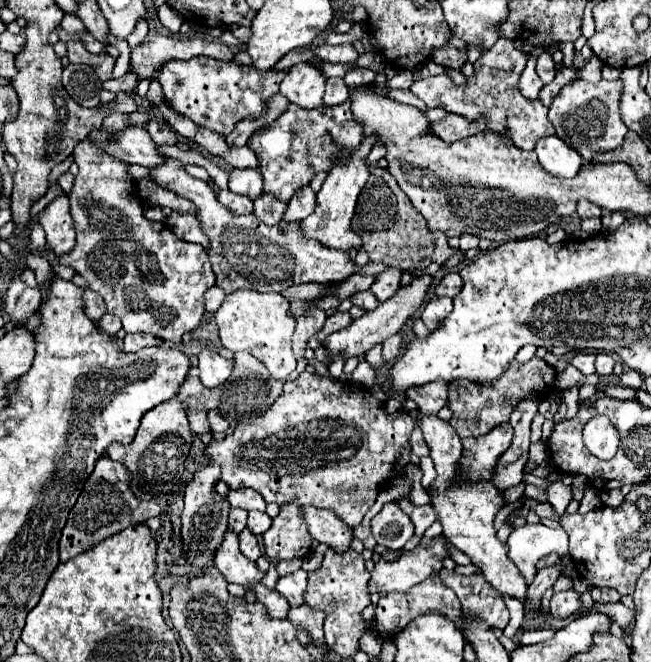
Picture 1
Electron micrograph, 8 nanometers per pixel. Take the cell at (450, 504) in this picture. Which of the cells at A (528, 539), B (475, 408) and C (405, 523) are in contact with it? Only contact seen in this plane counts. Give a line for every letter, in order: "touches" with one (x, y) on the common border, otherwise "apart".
A: touches (515, 564)
B: touches (454, 429)
C: apart

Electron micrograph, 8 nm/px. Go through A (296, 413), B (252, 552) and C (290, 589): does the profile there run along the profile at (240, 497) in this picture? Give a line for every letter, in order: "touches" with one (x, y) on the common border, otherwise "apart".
A: touches (254, 490)
B: apart
C: apart

